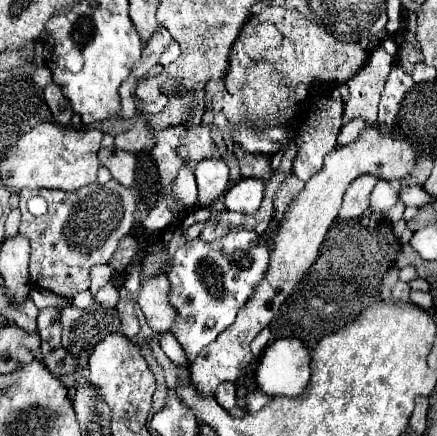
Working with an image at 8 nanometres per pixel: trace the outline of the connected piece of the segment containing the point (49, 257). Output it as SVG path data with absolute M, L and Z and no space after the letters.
M110 180L106 184L88 184L76 192L62 190L20 190L20 232L30 240L30 282L36 288L50 290L72 300L78 292L90 288L90 268L96 264L108 264L120 238L124 238L134 226L134 210L138 206L138 194L124 188L120 182Z

